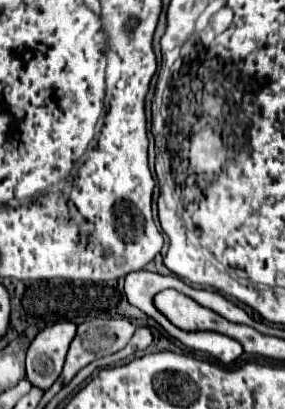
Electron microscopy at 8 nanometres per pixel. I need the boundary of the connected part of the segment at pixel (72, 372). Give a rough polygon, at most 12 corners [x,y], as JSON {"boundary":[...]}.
{"boundary":[[127,319],[81,323],[61,385],[91,361],[123,349],[137,327]]}

